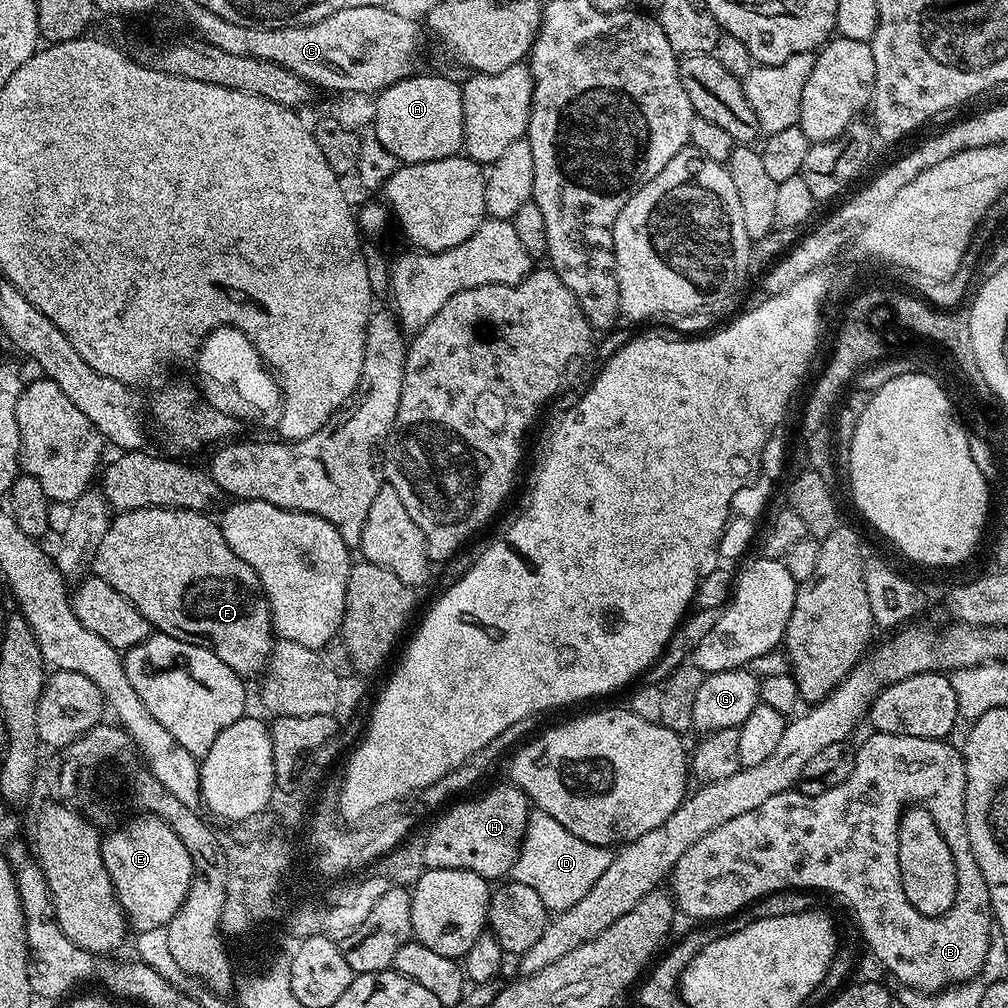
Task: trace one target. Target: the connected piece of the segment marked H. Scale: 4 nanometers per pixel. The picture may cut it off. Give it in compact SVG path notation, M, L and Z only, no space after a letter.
M505 782L501 788L490 789L477 800L468 799L472 798L448 806L453 808L446 809L433 822L428 837L422 840L425 869L468 868L489 882L495 881L495 876L507 877L512 863L520 855L520 843L524 841L530 815L528 795L515 784Z

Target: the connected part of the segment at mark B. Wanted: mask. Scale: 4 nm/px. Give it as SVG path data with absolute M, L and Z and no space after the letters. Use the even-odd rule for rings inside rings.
M873 731L872 736L865 738L856 748L854 758L854 770L850 770L850 778L830 790L826 790L817 796L805 796L799 790L789 790L782 794L774 794L767 802L762 802L758 810L746 810L746 814L738 814L736 818L730 818L728 822L722 822L720 826L714 826L708 834L702 834L690 850L686 850L678 858L678 862L672 867L670 873L670 891L676 902L677 909L688 916L693 916L696 922L720 922L725 918L731 918L736 913L743 912L749 905L760 901L772 892L787 892L789 890L813 890L821 888L824 892L833 892L841 896L850 907L856 911L856 924L868 943L868 948L880 959L880 964L905 988L915 988L917 992L935 994L958 984L966 983L974 978L982 970L986 962L986 956L994 939L994 913L990 902L990 890L986 887L986 878L982 878L982 870L974 859L974 850L970 850L970 834L966 830L966 770L964 769L964 757L961 749L956 748L947 739L931 740L930 738L914 738L906 734L886 734L885 732ZM902 806L919 806L924 808L934 818L942 838L946 838L946 846L950 846L950 854L954 858L956 867L956 901L950 911L944 916L924 916L910 902L904 893L900 867L898 866L898 830L900 829L900 818Z

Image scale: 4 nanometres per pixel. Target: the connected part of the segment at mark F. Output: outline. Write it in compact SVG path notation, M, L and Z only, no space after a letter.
M139 508L133 512L121 511L111 521L109 529L106 530L106 536L98 546L97 554L92 560L91 571L98 578L102 578L102 582L114 586L114 590L118 590L118 594L127 598L148 619L149 625L157 633L173 636L210 650L215 656L222 658L222 662L226 662L226 666L230 666L230 670L234 670L241 678L249 678L248 676L252 675L255 677L257 674L263 673L268 655L272 652L274 643L272 613L268 610L268 600L264 597L260 579L256 577L255 570L242 558L238 558L238 554L234 554L234 550L230 550L219 523L215 519L211 520L210 517L211 515L202 512L192 512L189 508Z

